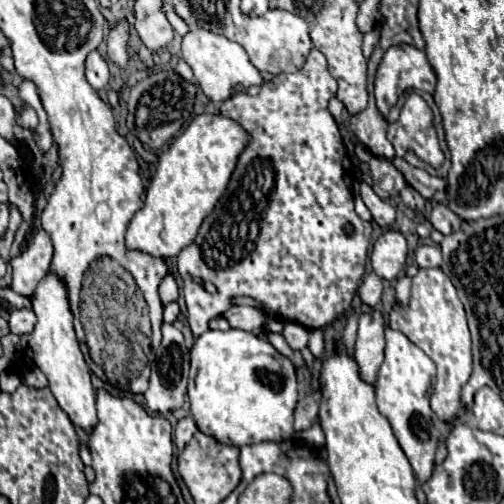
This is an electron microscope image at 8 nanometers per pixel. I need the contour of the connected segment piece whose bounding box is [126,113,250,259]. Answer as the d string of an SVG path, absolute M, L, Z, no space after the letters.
M220 113L198 115L188 129L174 139L172 147L158 157L156 175L146 189L144 207L134 215L126 231L128 249L140 249L154 257L168 259L188 247L204 217L210 215L224 195L236 161L248 143L250 135L238 121Z

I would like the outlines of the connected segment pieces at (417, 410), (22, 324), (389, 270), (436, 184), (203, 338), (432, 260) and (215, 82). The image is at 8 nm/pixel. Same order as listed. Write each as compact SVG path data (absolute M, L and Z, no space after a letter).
M386 329L386 357L378 373L378 381L374 385L376 391L376 403L378 411L388 417L394 435L408 457L418 483L424 483L432 477L434 471L434 455L438 441L446 429L446 425L432 413L430 409L430 385L434 383L436 377L436 365L434 361L420 349L416 347L404 333Z
M16 309L10 313L8 325L10 325L10 333L28 335L36 325L36 315L32 309Z
M384 231L376 239L370 255L372 269L376 271L378 277L386 281L398 279L398 275L406 265L406 259L408 259L408 245L400 231Z
M398 149L398 151L396 151L396 157L392 159L392 163L396 165L396 169L400 169L400 173L402 173L404 179L406 179L406 183L412 185L424 199L432 199L434 191L446 189L446 179L442 179L442 177L434 177L434 175L426 173L424 169L416 169L416 167L412 167L410 163L406 163L404 153L406 153L406 151Z
M208 329L192 345L190 375L190 409L204 435L236 447L294 437L292 423L298 401L296 371L292 361L278 353L270 341L242 329Z
M420 245L416 249L416 263L418 263L418 267L440 267L442 253L436 245Z
M192 29L184 39L182 39L182 59L190 65L194 71L196 83L202 87L204 95L212 101L226 101L232 97L236 91L244 91L252 85L262 85L262 75L260 71L250 63L248 53L244 51L242 45L220 37L216 33L208 33L206 29Z

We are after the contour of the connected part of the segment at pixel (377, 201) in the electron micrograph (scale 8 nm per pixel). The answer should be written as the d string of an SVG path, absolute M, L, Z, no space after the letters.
M362 182L360 183L359 189L360 196L366 207L372 211L374 221L376 221L380 227L388 227L388 225L392 225L394 219L396 219L396 211L394 211L394 207L380 199L380 197L374 193L370 185Z

